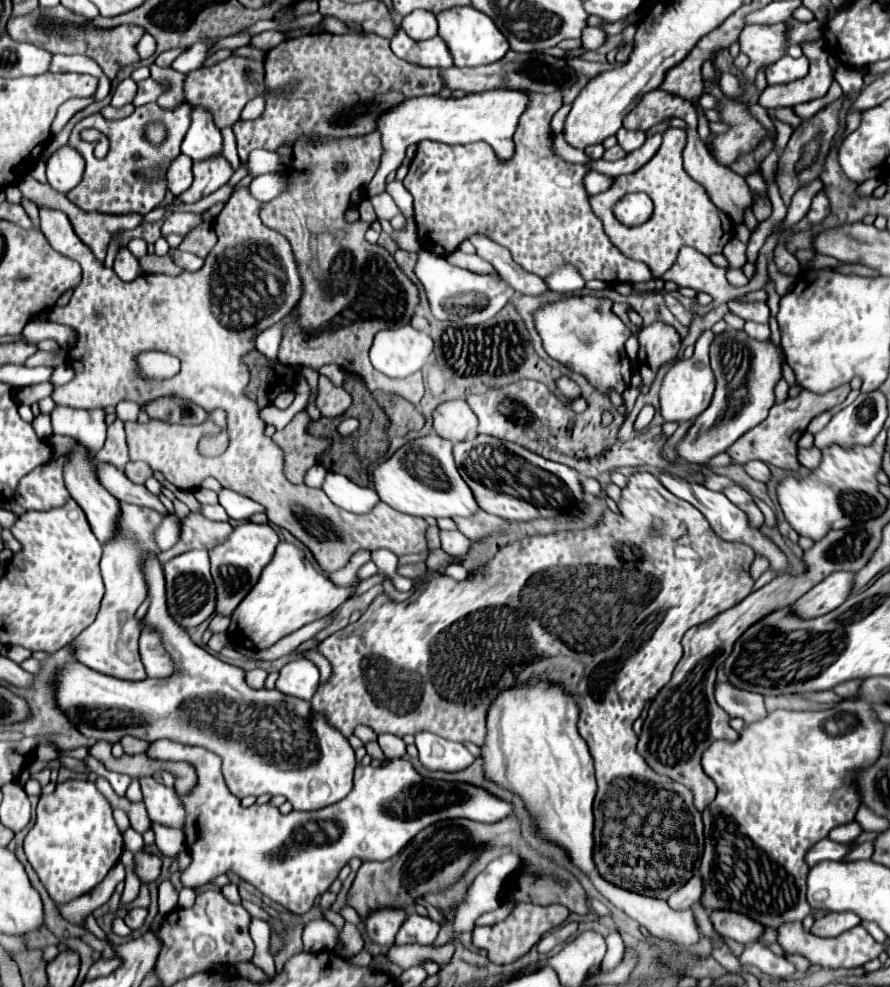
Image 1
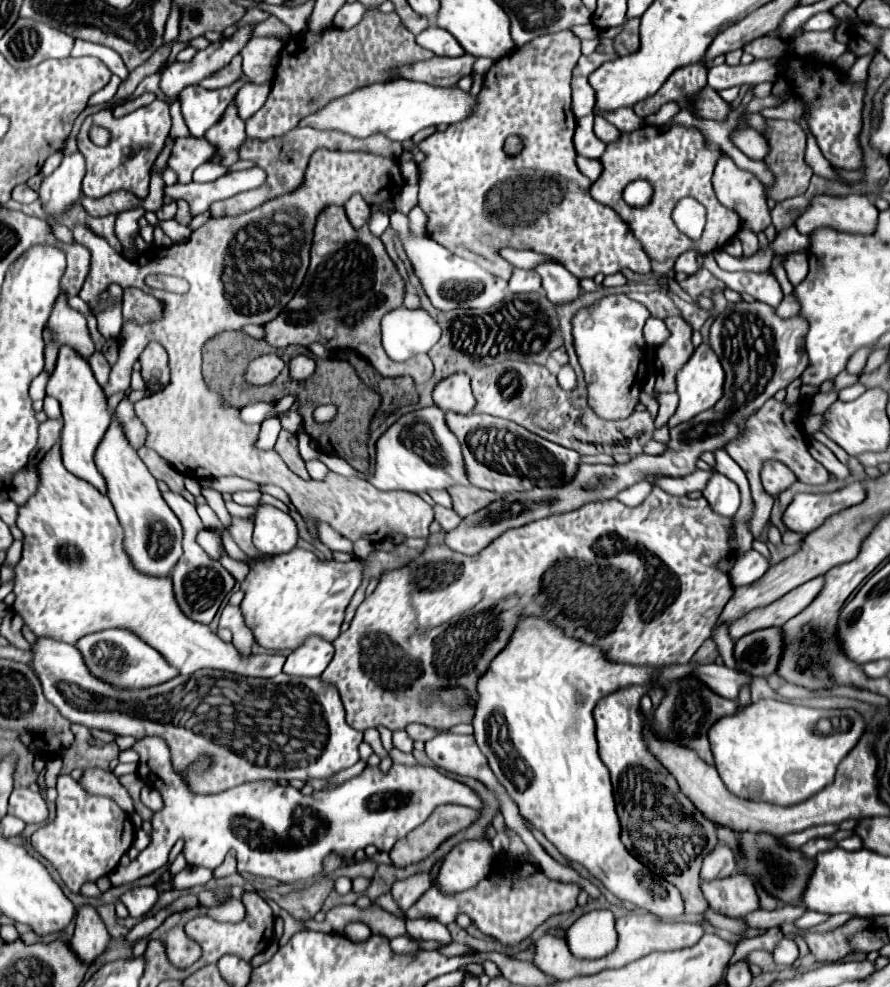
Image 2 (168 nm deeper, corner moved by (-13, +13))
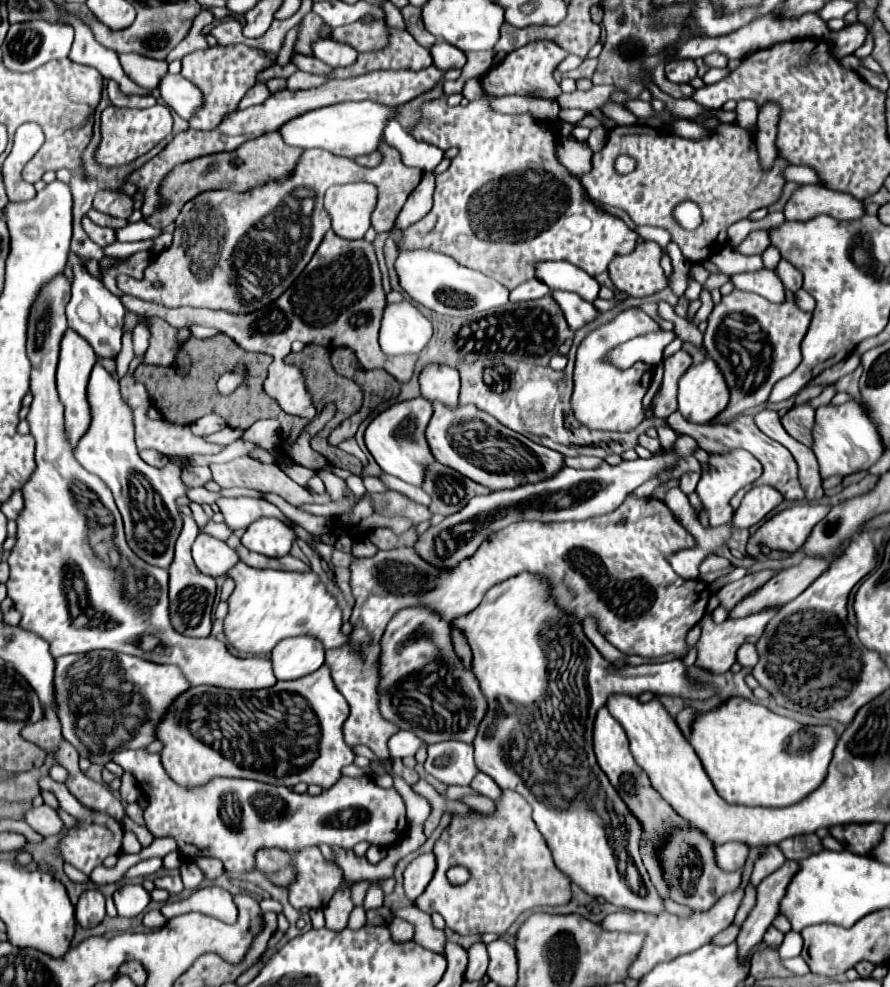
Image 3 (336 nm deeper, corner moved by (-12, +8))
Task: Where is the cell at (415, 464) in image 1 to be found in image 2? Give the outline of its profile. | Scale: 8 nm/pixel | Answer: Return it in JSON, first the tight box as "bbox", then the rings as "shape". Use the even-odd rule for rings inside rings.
{"bbox":[369,406,471,492],"shape":[[[437,406],[419,408],[403,414],[393,426],[389,426],[377,440],[377,464],[375,464],[375,474],[369,476],[369,482],[379,490],[407,490],[407,492],[419,492],[419,490],[427,492],[431,488],[447,490],[455,484],[469,486],[471,482],[465,476],[459,442],[455,434],[447,428],[443,410],[439,410]]]}

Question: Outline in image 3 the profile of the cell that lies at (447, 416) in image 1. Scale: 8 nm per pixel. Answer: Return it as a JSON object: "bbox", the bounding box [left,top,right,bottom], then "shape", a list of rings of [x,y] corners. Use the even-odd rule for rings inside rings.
{"bbox":[420,365,460,407],"shape":[[[426,365],[420,373],[420,391],[428,401],[458,407],[460,375],[454,367],[448,365]]]}

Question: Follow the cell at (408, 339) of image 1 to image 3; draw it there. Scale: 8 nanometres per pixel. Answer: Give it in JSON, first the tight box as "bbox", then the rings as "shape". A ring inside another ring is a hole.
{"bbox":[380,301,432,355],"shape":[[[410,301],[386,305],[380,329],[380,347],[386,355],[420,353],[432,333],[432,323]]]}

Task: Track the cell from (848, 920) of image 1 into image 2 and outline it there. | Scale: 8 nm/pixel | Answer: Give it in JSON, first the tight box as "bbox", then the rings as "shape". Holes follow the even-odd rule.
{"bbox":[795,910,829,930],"shape":[[[807,910],[799,920],[795,920],[795,926],[801,928],[801,930],[805,930],[805,928],[813,928],[813,926],[825,922],[827,918],[829,918],[827,914],[819,914],[819,912],[811,912],[811,910]]]}

